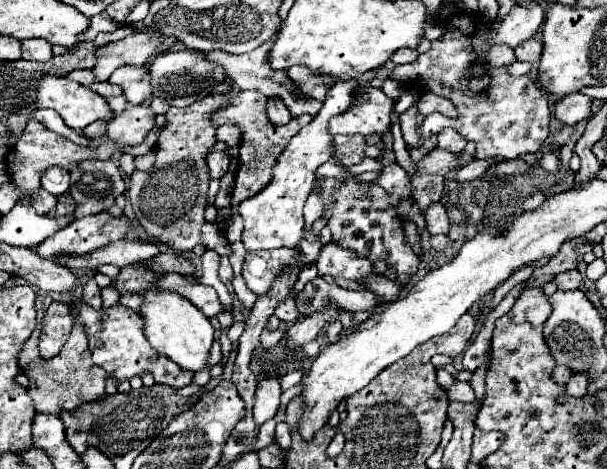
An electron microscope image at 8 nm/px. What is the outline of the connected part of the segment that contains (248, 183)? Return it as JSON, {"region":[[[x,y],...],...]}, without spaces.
{"region":[[[253,90],[239,92],[237,96],[231,98],[231,106],[215,112],[213,122],[217,122],[217,126],[221,126],[225,122],[233,122],[243,132],[241,148],[239,148],[239,170],[237,170],[237,176],[235,176],[235,188],[233,188],[233,196],[231,196],[233,206],[239,206],[245,198],[251,198],[253,194],[259,194],[269,184],[271,170],[273,170],[279,154],[285,150],[289,140],[303,126],[307,126],[311,120],[313,120],[313,116],[303,114],[303,116],[291,118],[291,122],[285,124],[285,126],[273,126],[267,118],[267,98],[263,94],[253,92]]]}

